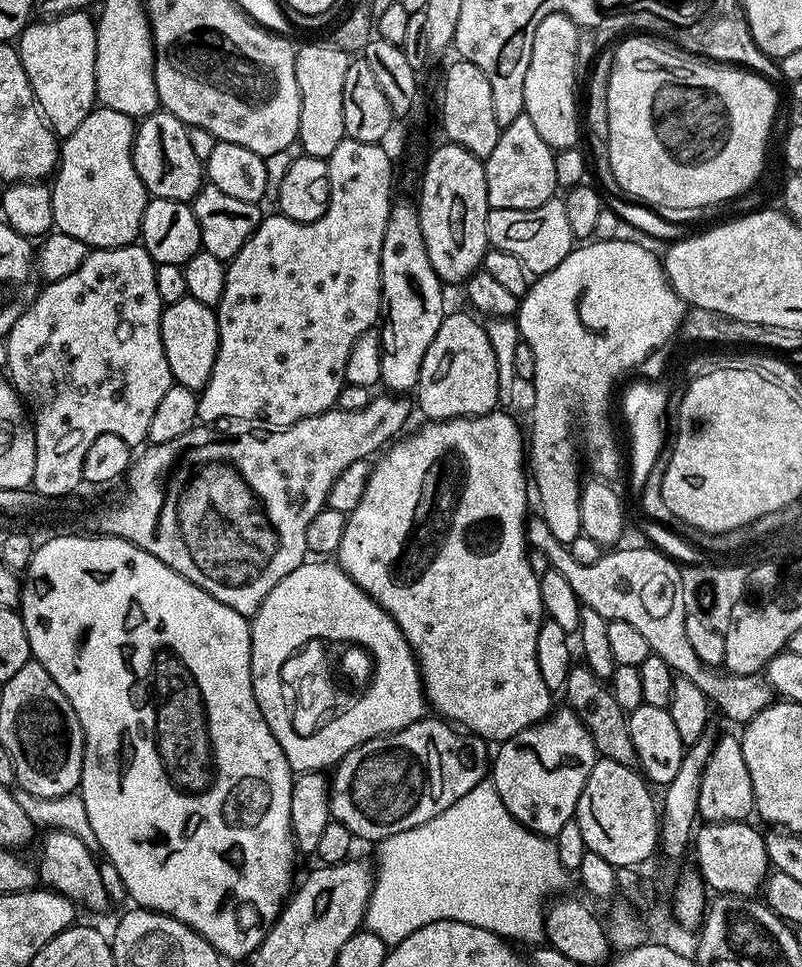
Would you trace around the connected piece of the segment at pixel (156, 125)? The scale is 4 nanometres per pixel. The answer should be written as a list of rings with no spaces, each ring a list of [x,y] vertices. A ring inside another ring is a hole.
[[[157,110],[152,115],[143,117],[136,124],[132,161],[149,197],[158,200],[191,201],[206,180],[202,162],[190,147],[188,128],[174,114],[163,110]]]

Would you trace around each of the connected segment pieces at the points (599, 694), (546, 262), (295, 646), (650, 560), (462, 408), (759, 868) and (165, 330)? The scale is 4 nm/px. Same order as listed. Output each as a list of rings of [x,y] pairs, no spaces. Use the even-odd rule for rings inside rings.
[[[573,666],[564,683],[562,696],[568,699],[565,700],[567,707],[571,708],[590,734],[597,757],[618,762],[618,766],[639,769],[640,759],[634,750],[634,741],[630,739],[628,712],[615,701],[611,687],[603,679],[596,677],[587,666]]]
[[[553,198],[530,210],[491,209],[488,213],[488,243],[506,254],[514,254],[529,273],[543,274],[554,270],[554,266],[571,254],[574,247],[563,199]]]
[[[305,562],[290,570],[290,574],[286,574],[270,594],[266,594],[262,606],[250,620],[250,670],[254,698],[262,710],[262,718],[266,718],[266,726],[270,726],[287,764],[296,774],[325,771],[349,755],[357,744],[384,736],[387,732],[402,730],[426,714],[419,664],[405,636],[400,633],[400,627],[335,563],[312,563],[316,564]],[[313,640],[324,642],[321,652],[331,656],[333,668],[340,668],[345,650],[369,652],[375,662],[374,678],[368,684],[370,720],[363,714],[363,700],[358,698],[340,714],[335,713],[324,720],[314,734],[300,736],[294,732],[290,718],[294,704],[288,698],[286,702],[281,670],[290,656],[307,651],[307,644]]]
[[[539,514],[531,515],[525,521],[525,532],[529,547],[536,553],[540,552],[548,566],[556,571],[569,582],[570,588],[574,590],[574,594],[580,599],[581,603],[590,608],[594,608],[600,616],[604,617],[608,622],[608,576],[664,576],[664,570],[672,563],[669,556],[653,547],[646,548],[619,548],[603,553],[598,562],[590,564],[582,564],[572,555],[571,549],[555,538],[550,531],[550,526],[546,525],[544,519]]]
[[[449,311],[430,350],[422,358],[420,380],[414,389],[414,400],[420,403],[429,421],[459,420],[462,416],[485,416],[497,407],[498,362],[485,325],[475,315]]]
[[[743,820],[724,824],[705,823],[695,829],[694,852],[696,848],[697,864],[695,867],[700,877],[704,879],[705,885],[713,893],[752,898],[763,889],[764,881],[770,875],[770,865],[764,845],[765,833],[759,832],[750,823]]]
[[[185,298],[167,305],[160,319],[162,346],[166,350],[166,362],[170,362],[175,383],[193,390],[202,390],[214,370],[214,362],[220,345],[215,311],[209,305]]]

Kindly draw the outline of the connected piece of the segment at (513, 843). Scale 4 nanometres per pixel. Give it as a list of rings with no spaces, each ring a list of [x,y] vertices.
[[[488,778],[474,786],[474,790],[461,791],[458,802],[430,818],[430,822],[379,841],[378,848],[380,853],[374,863],[374,883],[363,927],[389,946],[400,944],[414,934],[414,930],[435,920],[466,922],[496,932],[517,945],[539,945],[545,939],[546,905],[559,893],[556,891],[563,886],[566,877],[555,843],[519,824],[510,810],[506,810],[502,798],[498,798],[498,790]]]

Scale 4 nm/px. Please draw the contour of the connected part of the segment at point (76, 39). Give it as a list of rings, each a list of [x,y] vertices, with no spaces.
[[[81,10],[78,12],[64,12],[61,16],[54,16],[51,18],[37,19],[37,24],[32,24],[20,36],[20,44],[18,43],[18,51],[20,54],[20,61],[26,70],[26,78],[30,82],[30,86],[34,90],[36,100],[40,104],[40,108],[44,112],[44,117],[47,118],[49,126],[52,131],[56,133],[57,137],[63,138],[74,134],[74,130],[78,130],[78,126],[82,126],[82,118],[86,118],[92,113],[94,105],[97,103],[96,99],[96,26],[93,17],[88,17],[87,11]]]

